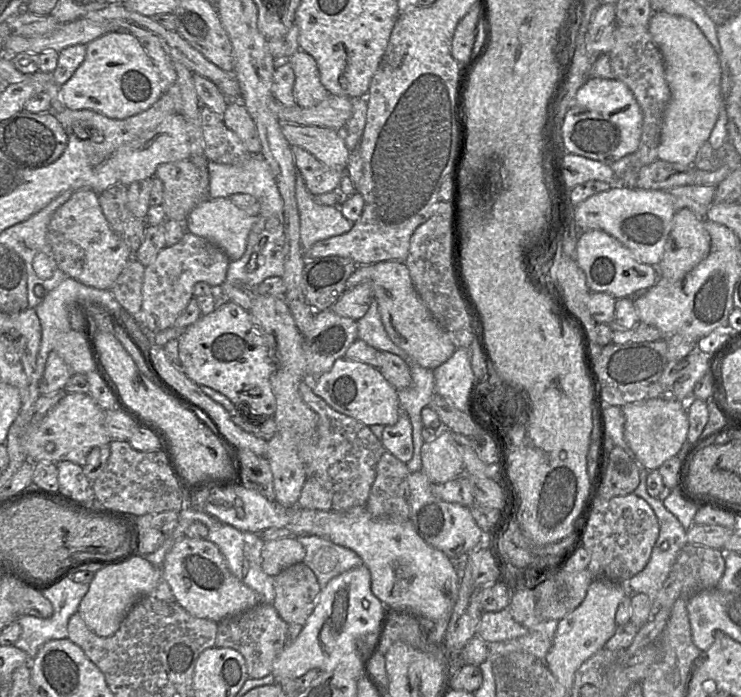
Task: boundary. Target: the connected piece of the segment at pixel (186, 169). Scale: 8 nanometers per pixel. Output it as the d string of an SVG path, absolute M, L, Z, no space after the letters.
M190 160L160 164L154 177L163 184L161 206L166 219L184 223L190 211L204 200L203 181Z

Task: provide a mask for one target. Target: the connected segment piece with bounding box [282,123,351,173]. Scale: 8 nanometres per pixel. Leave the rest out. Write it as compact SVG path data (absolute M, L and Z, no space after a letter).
M282 123L282 133L290 146L299 146L325 165L345 173L351 150L347 147L339 130Z

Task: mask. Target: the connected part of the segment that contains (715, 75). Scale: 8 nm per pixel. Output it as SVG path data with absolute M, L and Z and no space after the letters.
M659 11L652 15L649 32L665 62L670 99L662 118L657 158L693 166L700 147L708 140L719 115L721 66L716 52L698 26L690 19Z

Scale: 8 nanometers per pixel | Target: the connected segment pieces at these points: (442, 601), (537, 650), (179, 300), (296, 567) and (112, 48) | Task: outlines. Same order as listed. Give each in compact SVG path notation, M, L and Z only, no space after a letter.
M242 485L201 489L192 496L189 507L240 531L261 533L272 527L287 527L299 534L319 536L354 551L369 569L371 591L384 604L385 610L391 614L406 615L413 619L419 627L432 630L435 623L442 618L449 617L456 601L459 577L455 562L442 551L427 544L416 532L410 519L403 522L377 519L367 511L365 506L355 507L348 511L308 510L300 508L298 505L286 508L275 500L270 501L258 492Z
M558 620L542 621L528 629L526 635L502 642L491 642L488 651L491 656L506 655L511 652L527 652L546 664L546 655L550 650L557 629Z
M186 232L179 242L163 248L155 260L145 266L140 323L150 332L171 327L194 297L193 289L198 282L205 282L211 287L220 287L224 283L229 262L215 243Z
M301 562L285 568L273 578L273 608L286 623L303 626L321 591L314 572Z
M125 31L109 32L89 42L84 61L59 89L66 108L92 110L119 120L146 111L163 93L163 80L142 42Z

